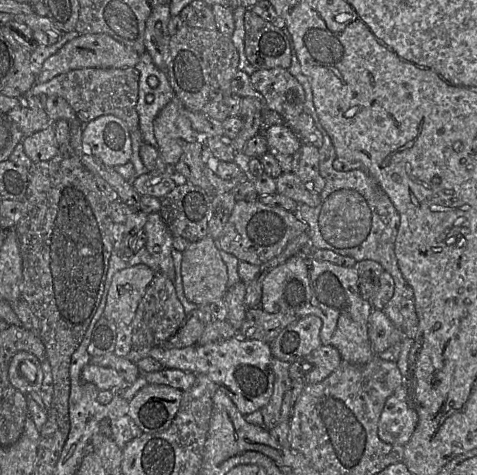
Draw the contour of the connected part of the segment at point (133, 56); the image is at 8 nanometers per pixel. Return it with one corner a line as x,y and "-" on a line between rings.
82,34
67,42
59,51
46,59
36,80
37,83
45,83
58,75
77,69
132,68
139,61
140,55
108,34

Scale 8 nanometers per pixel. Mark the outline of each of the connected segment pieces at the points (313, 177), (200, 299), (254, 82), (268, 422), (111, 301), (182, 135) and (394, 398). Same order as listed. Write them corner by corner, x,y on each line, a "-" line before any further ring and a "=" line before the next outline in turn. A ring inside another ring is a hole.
302,144
292,155
292,172
314,192
320,194
325,179
319,171
319,148
=
209,236
191,242
182,252
181,277
185,297
199,306
210,305
227,291
227,268
=
285,68
259,69
250,75
251,85
265,99
267,109
277,112
283,119
294,118
304,112
305,93
300,82
=
273,357
274,387
268,404
260,409
264,427
269,431
282,422
290,422
293,406
292,379
289,375
289,362
=
144,264
117,271
108,289
103,315
116,325
130,325
155,272
=
175,96
157,114
153,129
162,159
172,167
178,162
184,147
200,138
185,116
184,105
=
405,384
386,400
378,424
379,438
389,444
405,446
418,423
418,414
409,402

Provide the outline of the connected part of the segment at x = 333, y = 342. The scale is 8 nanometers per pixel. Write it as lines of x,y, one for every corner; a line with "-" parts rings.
301,251
287,261
265,272
262,277
260,306
268,313
291,314
298,318
316,315
322,320
320,339
323,345
335,347
342,360
363,365
376,356
368,335
368,320
374,309
370,300
361,296
359,275
354,267
344,267
315,259
308,251

